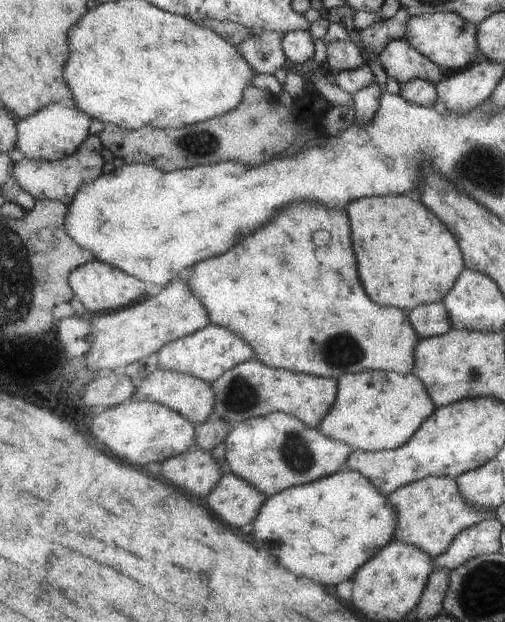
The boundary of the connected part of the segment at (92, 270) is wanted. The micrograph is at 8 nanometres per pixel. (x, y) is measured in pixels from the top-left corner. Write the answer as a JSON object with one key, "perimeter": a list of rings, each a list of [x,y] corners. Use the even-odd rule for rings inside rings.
{"perimeter":[[[100,259],[79,266],[71,274],[71,287],[77,298],[88,312],[110,312],[124,306],[138,303],[146,296],[146,282],[115,265]]]}

